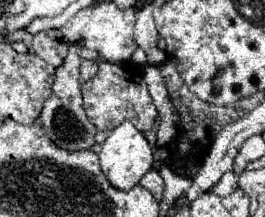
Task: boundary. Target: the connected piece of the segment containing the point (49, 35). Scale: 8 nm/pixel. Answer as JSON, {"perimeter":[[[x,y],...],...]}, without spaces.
{"perimeter":[[[48,29],[48,31],[36,33],[32,37],[30,49],[38,57],[42,57],[46,63],[58,67],[58,65],[62,65],[66,53],[68,53],[68,41],[64,37],[60,37],[56,29]]]}

